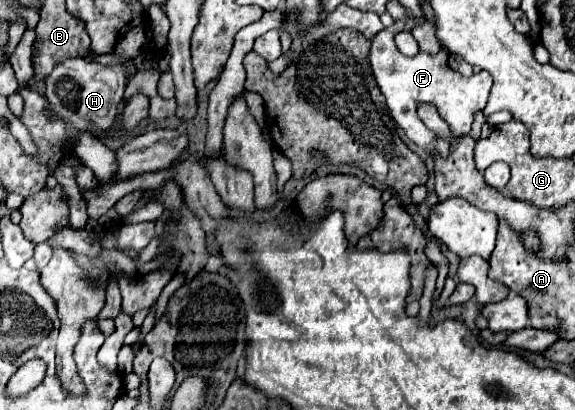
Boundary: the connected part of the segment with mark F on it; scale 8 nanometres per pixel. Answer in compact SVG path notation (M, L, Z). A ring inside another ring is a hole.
M394 22L390 28L384 28L382 32L378 32L372 38L372 48L370 48L372 72L376 76L376 82L378 82L380 90L382 90L382 94L386 96L392 118L406 132L406 136L412 142L416 142L422 150L426 150L428 154L430 152L440 152L442 156L446 156L448 154L448 142L438 140L436 136L432 136L432 132L418 118L416 106L420 102L434 104L438 108L438 114L452 128L454 136L462 136L462 134L470 132L474 112L482 110L486 106L494 80L492 80L490 72L482 72L478 76L464 78L456 70L450 70L448 68L448 54L450 52L446 48L442 48L442 52L438 52L436 56L420 52L414 58L408 58L408 56L400 54L396 44L394 44L394 34L402 32L402 30L408 30L408 28L412 28L410 22L406 22L406 24L404 22Z

